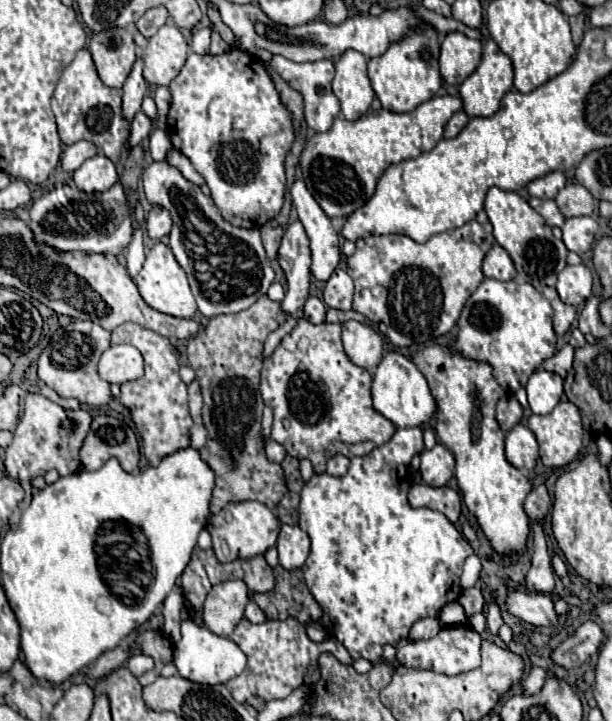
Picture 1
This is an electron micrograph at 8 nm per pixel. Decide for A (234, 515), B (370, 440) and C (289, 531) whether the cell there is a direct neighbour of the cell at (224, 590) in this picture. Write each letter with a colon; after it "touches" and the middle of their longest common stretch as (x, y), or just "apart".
A: apart
B: apart
C: apart

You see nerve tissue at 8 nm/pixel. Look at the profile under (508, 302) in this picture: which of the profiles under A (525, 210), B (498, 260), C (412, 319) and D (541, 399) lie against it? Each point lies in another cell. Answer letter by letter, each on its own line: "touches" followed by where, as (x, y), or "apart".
A: touches (530, 284)
B: touches (500, 280)
C: touches (465, 303)
D: touches (530, 376)

